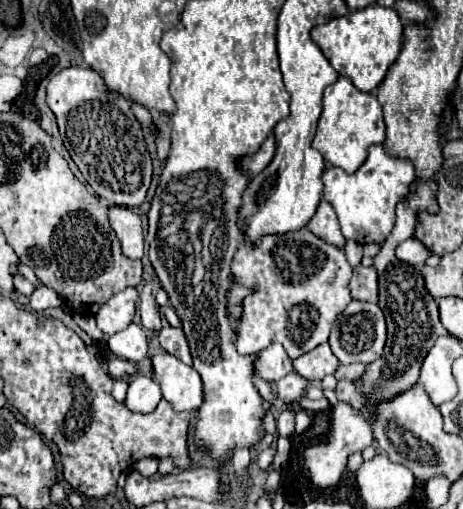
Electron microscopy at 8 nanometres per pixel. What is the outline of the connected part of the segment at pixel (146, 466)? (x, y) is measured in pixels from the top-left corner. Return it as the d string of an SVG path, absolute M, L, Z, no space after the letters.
M150 456L150 458L142 458L134 464L134 470L138 470L142 476L154 476L158 472L158 458Z

